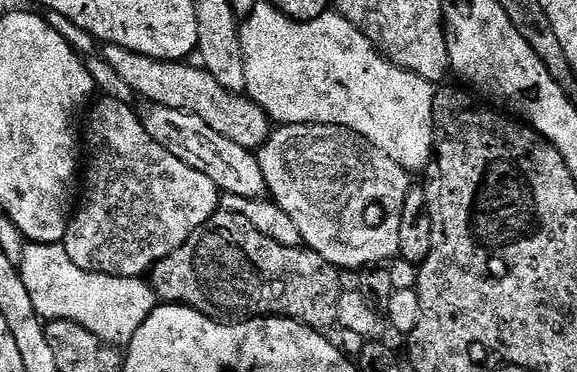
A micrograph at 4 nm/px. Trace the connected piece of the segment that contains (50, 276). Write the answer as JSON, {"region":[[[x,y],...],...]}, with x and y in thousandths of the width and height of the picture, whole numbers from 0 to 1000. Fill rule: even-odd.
{"region":[[[47,656],[36,672],[36,734],[40,742],[43,774],[49,777],[50,796],[55,801],[57,828],[62,833],[68,855],[75,860],[120,860],[140,871],[154,892],[161,892],[161,903],[168,903],[189,930],[213,935],[227,917],[227,906],[237,892],[237,882],[244,882],[244,871],[251,871],[251,860],[267,839],[272,820],[272,793],[260,766],[253,769],[248,747],[205,747],[194,737],[165,737],[159,726],[142,726],[133,710],[127,710],[127,699],[116,685],[114,669],[102,656]]]}

